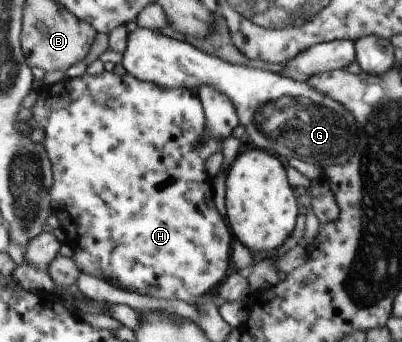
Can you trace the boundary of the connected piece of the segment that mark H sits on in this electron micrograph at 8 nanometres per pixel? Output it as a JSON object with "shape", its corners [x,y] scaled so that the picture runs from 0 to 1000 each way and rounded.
{"shape":[[[264,208],[239,222],[209,213],[192,228],[162,225],[144,246],[102,254],[97,269],[97,298],[82,316],[82,339],[62,363],[72,386],[97,371],[112,389],[107,421],[134,506],[127,561],[134,637],[152,684],[182,728],[182,754],[201,795],[251,813],[264,825],[286,819],[289,830],[281,836],[308,842],[306,848],[321,848],[321,854],[373,863],[386,874],[443,874],[470,892],[485,889],[515,848],[530,851],[535,836],[545,839],[575,778],[570,760],[575,760],[575,713],[582,713],[582,690],[575,690],[565,643],[540,611],[535,538],[512,485],[515,468],[537,450],[545,433],[555,433],[555,415],[537,406],[507,412],[512,342],[495,278],[468,260],[403,263],[396,251],[353,240],[326,216],[311,213],[296,222],[286,211]]]}

